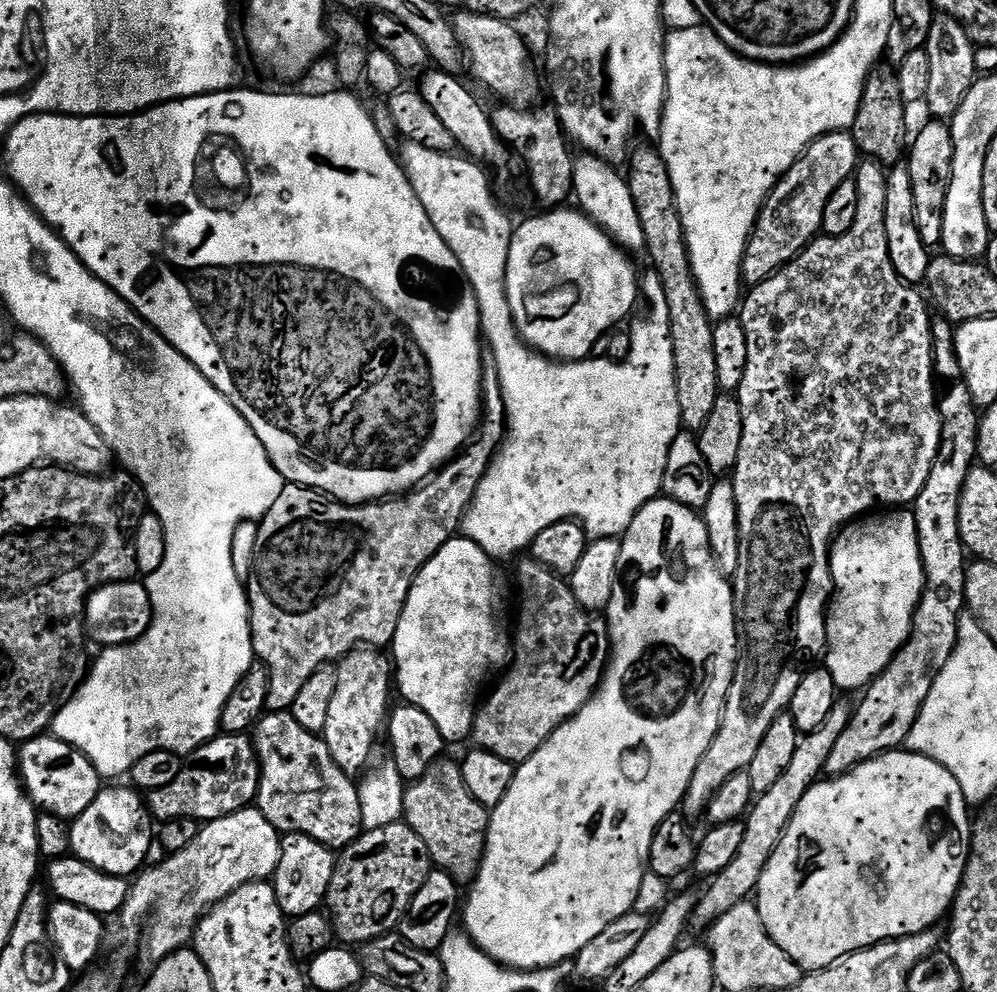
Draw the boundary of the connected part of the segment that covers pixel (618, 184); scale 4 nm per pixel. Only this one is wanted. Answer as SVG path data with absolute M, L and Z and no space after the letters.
M580 154L574 160L574 182L572 191L574 200L577 200L579 211L583 212L589 220L596 223L615 244L625 250L638 250L644 248L644 235L642 234L642 222L638 222L638 210L634 206L634 198L630 194L630 186L623 175L616 173L617 169L607 160L599 160L596 156Z

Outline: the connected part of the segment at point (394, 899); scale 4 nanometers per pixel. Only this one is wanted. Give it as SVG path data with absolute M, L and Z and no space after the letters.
M401 822L361 832L354 843L337 855L334 878L330 878L326 912L332 921L335 939L344 946L363 946L374 938L395 933L399 929L400 919L408 912L414 894L422 890L422 882L426 882L433 871L434 865L430 850L426 850L426 842L414 834L409 824Z

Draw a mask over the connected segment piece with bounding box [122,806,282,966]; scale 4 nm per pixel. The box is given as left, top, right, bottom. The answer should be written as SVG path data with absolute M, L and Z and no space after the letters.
M249 806L234 814L226 814L226 818L207 821L201 827L198 838L194 838L194 842L190 842L186 850L171 853L164 858L168 860L162 861L161 864L153 863L145 867L131 881L128 897L122 909L122 917L124 916L128 924L140 924L148 916L148 925L144 928L144 949L140 952L141 958L149 960L149 965L155 966L179 948L189 947L200 919L209 908L222 902L243 884L253 884L256 880L267 881L275 877L281 843L282 836L276 831L276 827L260 813L259 808Z

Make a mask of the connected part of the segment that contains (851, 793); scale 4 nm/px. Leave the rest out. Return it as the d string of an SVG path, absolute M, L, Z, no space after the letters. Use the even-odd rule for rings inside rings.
M893 750L875 756L873 760L862 762L854 770L844 776L833 776L821 779L798 802L798 810L794 810L794 818L790 818L790 826L782 834L770 862L766 862L766 870L762 870L762 878L758 882L754 893L754 906L762 918L762 926L766 926L766 934L774 938L782 950L786 950L788 957L805 973L817 972L829 968L832 964L845 960L850 954L861 952L884 940L900 940L904 936L913 936L919 932L927 932L937 927L940 919L949 915L950 909L956 902L956 893L960 891L960 883L964 881L964 867L968 864L968 853L972 846L972 830L974 820L968 817L970 805L964 797L962 786L958 786L958 778L946 770L938 762L926 758L917 752L907 750ZM936 820L936 836L940 839L940 848L928 849L928 840L924 831L928 823Z

